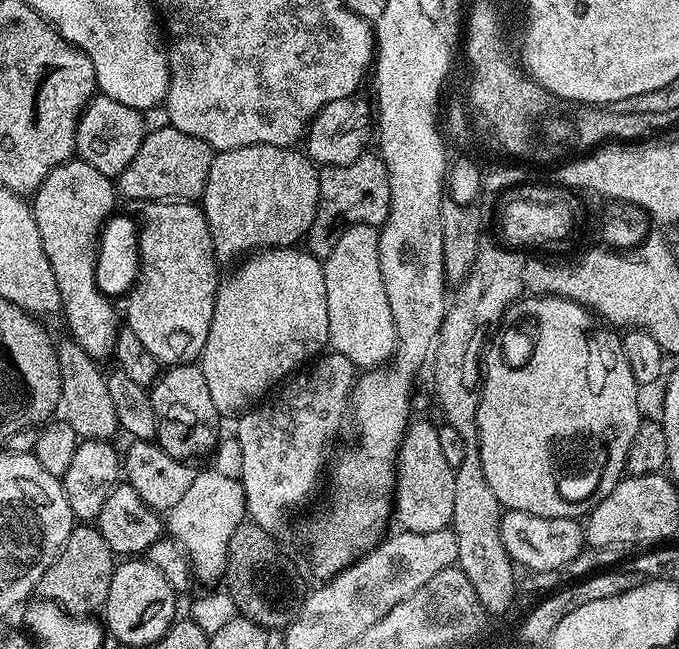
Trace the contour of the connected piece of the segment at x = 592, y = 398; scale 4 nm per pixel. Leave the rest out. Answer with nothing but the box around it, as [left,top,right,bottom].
[478,295,642,518]

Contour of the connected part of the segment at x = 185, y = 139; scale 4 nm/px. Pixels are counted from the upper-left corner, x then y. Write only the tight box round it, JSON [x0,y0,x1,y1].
[114,126,214,202]

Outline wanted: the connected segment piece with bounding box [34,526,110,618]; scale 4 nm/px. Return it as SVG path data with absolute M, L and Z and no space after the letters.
M77 527L71 533L68 543L64 545L60 553L59 562L46 569L42 574L42 578L34 585L34 588L38 593L39 599L51 600L71 616L88 618L103 609L106 602L106 594L110 594L110 575L68 576L67 570L62 565L73 564L80 572L96 572L103 566L104 556L107 557L109 551L108 547L104 545L104 540L100 537L99 531L92 530L92 533L88 536L88 532L84 528L87 527Z

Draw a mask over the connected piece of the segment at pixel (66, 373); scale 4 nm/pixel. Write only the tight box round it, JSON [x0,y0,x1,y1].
[56,336,119,440]

